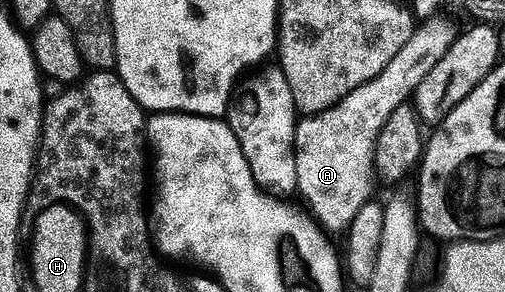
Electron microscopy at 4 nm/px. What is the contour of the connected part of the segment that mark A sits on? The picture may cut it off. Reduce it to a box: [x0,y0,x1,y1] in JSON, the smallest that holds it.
[295,20,455,234]

